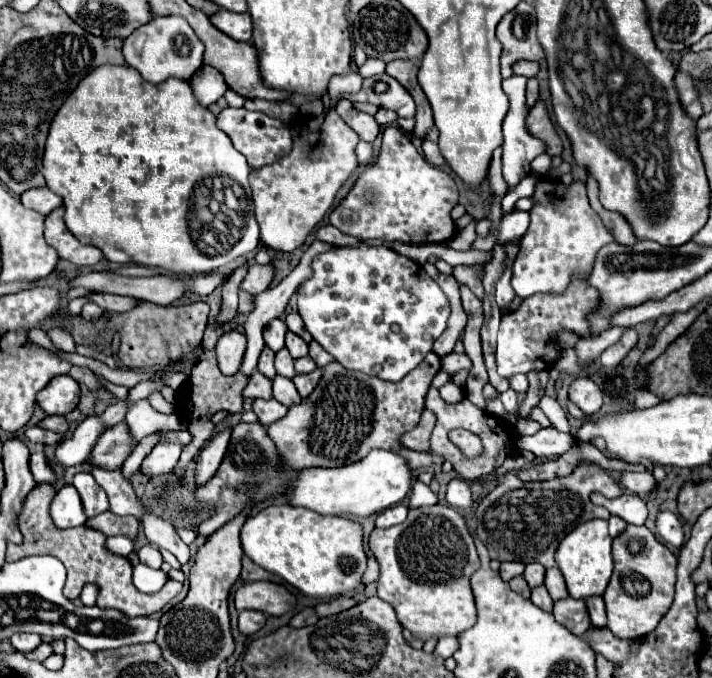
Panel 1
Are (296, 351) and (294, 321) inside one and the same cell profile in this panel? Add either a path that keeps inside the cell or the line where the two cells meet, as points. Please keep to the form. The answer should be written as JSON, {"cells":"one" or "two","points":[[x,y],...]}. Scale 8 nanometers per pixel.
{"cells":"two","points":[[289,330],[292,333],[295,333],[296,335],[302,337],[302,339],[305,339],[309,344]]}

